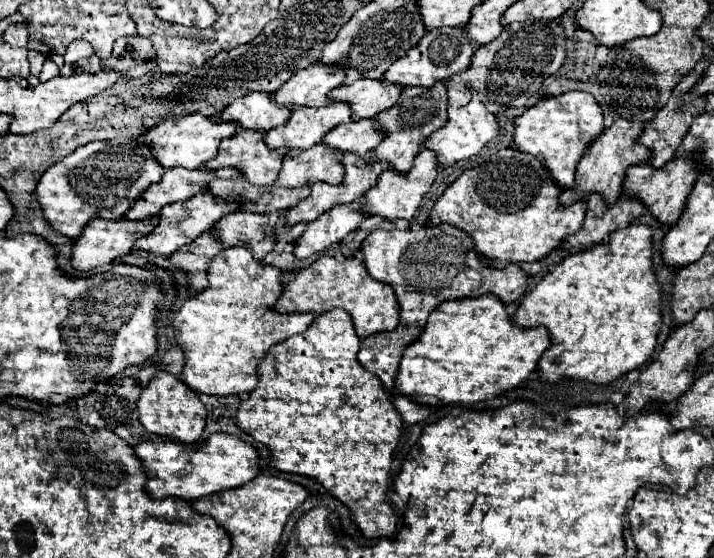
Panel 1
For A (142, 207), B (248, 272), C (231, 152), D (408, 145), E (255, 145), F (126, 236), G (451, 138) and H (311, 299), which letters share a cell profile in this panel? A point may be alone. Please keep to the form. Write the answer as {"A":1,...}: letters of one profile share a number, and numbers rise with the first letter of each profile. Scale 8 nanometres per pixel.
{"A":1,"B":2,"C":3,"D":4,"E":3,"F":5,"G":6,"H":7}

